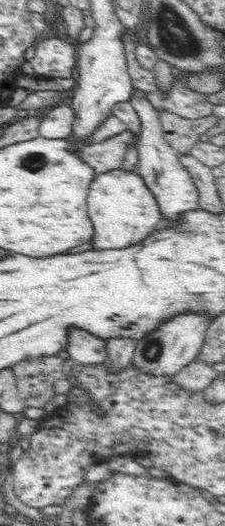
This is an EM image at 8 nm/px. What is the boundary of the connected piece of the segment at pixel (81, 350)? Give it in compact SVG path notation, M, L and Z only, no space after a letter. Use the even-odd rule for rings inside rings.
M71 330L69 332L69 356L85 366L99 366L106 362L107 348L103 340L95 340L95 336L83 332L83 330Z

